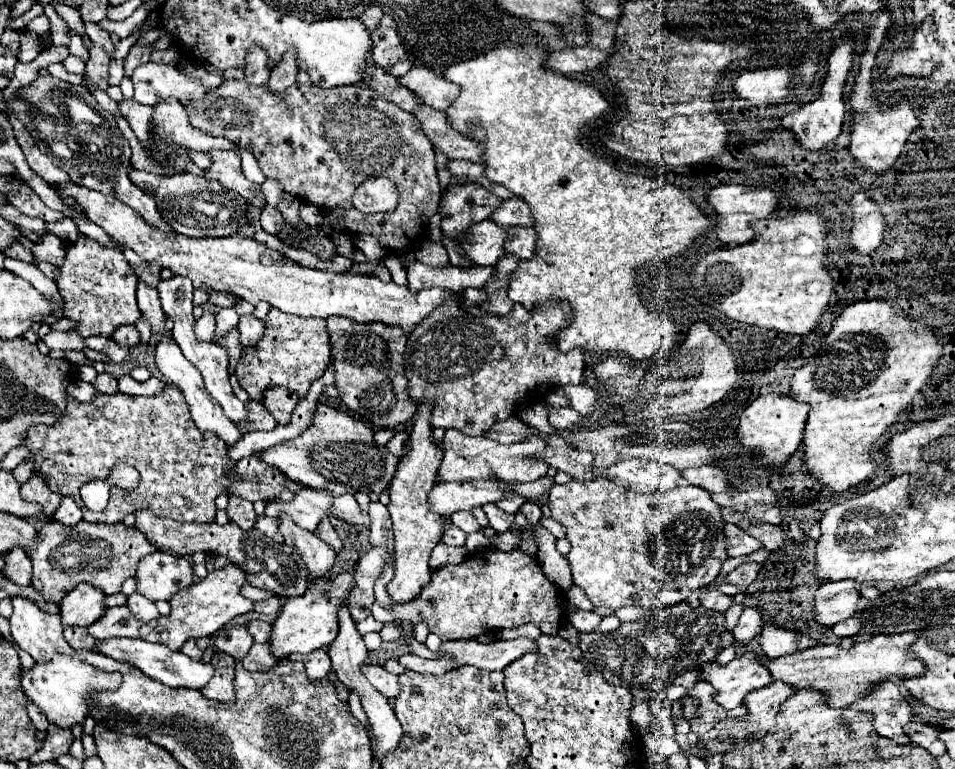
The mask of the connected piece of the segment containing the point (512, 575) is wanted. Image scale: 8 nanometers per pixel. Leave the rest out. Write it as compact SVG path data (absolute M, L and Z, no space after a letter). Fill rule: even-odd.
M485 547L471 553L459 565L431 569L431 581L411 603L393 605L393 609L385 609L375 603L371 613L383 623L395 619L407 619L413 625L427 623L431 633L435 633L441 641L477 639L487 631L511 629L525 623L535 623L545 635L555 637L563 621L563 605L563 591L545 577L535 557L523 553L521 549L505 553Z

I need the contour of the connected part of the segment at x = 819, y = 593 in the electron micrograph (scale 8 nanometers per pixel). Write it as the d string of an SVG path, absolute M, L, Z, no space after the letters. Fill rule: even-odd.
M843 579L837 583L825 583L815 591L813 619L823 627L833 627L857 613L859 599L857 581Z

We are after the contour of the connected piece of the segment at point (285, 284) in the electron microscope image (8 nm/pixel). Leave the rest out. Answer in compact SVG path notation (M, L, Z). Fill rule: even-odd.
M63 183L59 191L63 191L63 195L71 195L71 199L75 199L85 211L87 219L99 225L115 243L133 249L143 261L157 263L173 275L189 277L195 289L227 291L253 305L267 301L271 307L299 317L327 319L331 315L341 315L355 319L357 323L381 321L385 325L397 325L405 335L409 335L423 317L439 305L445 305L451 297L451 291L439 291L437 287L423 289L413 295L407 287L381 283L375 275L343 275L307 269L287 257L281 257L263 243L241 235L221 239L193 239L185 235L167 237L159 229L147 225L137 211L111 195L103 195L75 183Z

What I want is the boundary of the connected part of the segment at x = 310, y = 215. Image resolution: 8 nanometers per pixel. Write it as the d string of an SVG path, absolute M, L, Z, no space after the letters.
M301 203L301 219L309 225L319 225L323 219L323 213L319 207L309 205L309 203Z

